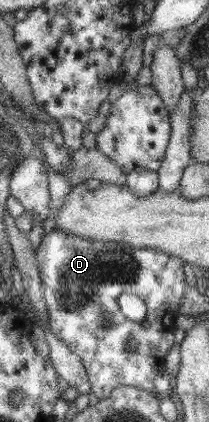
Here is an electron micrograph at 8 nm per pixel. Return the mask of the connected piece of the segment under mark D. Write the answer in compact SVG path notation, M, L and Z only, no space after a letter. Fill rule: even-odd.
M53 228L43 234L34 253L41 281L44 305L48 314L48 328L68 349L79 357L85 369L92 399L107 398L116 386L132 386L153 393L153 378L164 368L163 359L173 341L174 317L178 315L177 302L185 288L183 265L185 262L174 255L153 251L145 247L132 247L124 242L90 241L86 238L65 234ZM124 292L137 295L147 307L141 323L125 318L117 306L117 297ZM102 314L110 316L110 327L102 327ZM127 341L133 341L135 352L125 352Z

